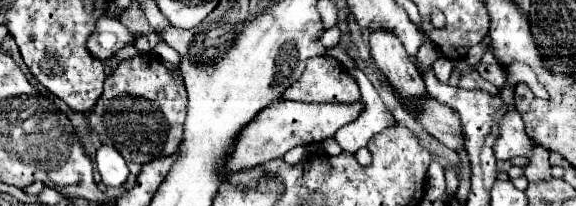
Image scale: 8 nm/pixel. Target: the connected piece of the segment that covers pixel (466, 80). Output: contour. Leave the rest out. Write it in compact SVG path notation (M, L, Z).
M466 61L456 63L456 69L462 73L460 87L466 87L466 89L484 89L484 91L488 91L488 93L492 93L492 95L498 95L498 93L500 93L492 83L488 83L488 81L482 79L476 71L472 71Z

